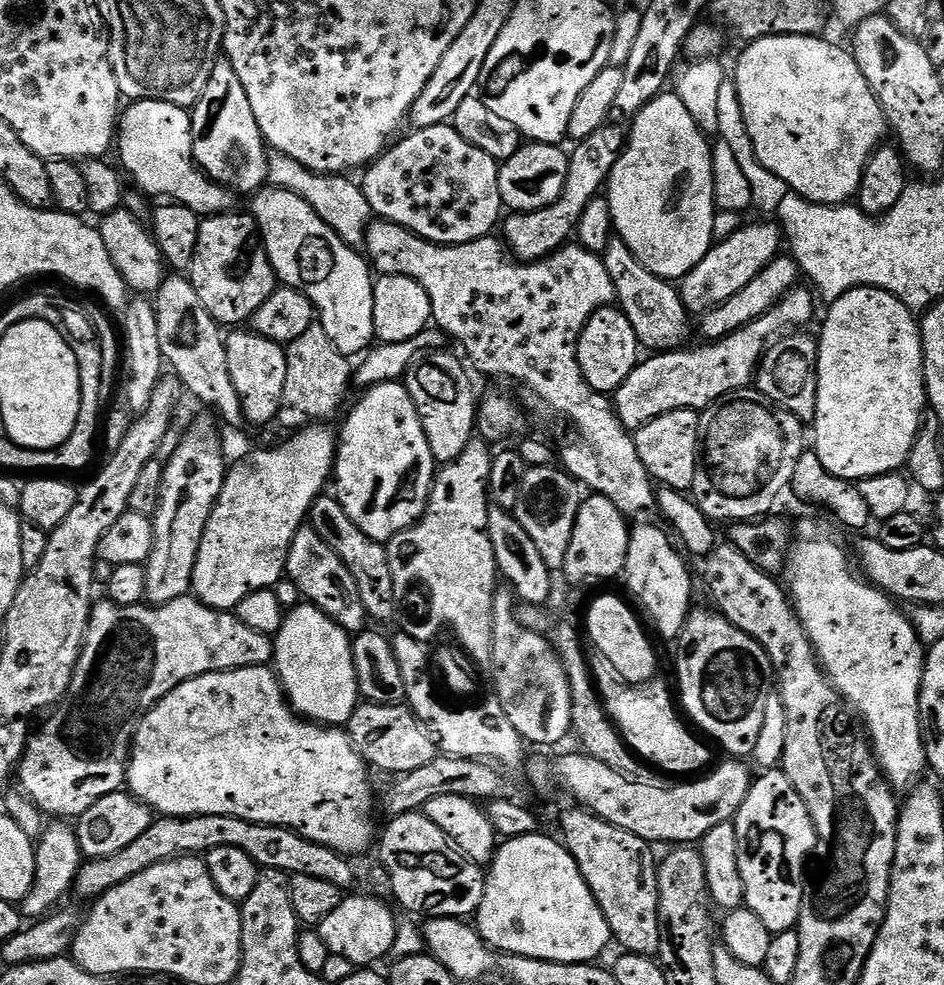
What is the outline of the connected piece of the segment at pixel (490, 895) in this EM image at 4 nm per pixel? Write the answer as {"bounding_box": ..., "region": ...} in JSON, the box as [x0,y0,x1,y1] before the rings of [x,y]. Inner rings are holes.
{"bounding_box":[474,834,612,964],"region":[[[537,834],[533,836],[505,839],[503,843],[497,847],[496,855],[493,856],[491,864],[487,865],[486,868],[484,893],[482,894],[480,908],[474,913],[474,927],[476,931],[480,933],[480,937],[500,954],[525,956],[526,958],[534,958],[535,960],[562,962],[563,964],[591,964],[599,961],[601,959],[599,956],[607,950],[608,944],[610,945],[610,941],[612,940],[610,926],[606,922],[606,918],[602,914],[602,910],[598,906],[598,902],[590,890],[590,886],[586,886],[586,882],[582,878],[582,874],[574,862],[574,858],[569,854],[567,848],[564,847],[559,839],[551,840],[550,837],[544,835],[545,834]]]}

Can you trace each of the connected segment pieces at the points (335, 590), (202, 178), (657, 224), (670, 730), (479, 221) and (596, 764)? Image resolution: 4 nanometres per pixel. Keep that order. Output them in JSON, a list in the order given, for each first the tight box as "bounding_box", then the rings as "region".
[{"bounding_box":[286,526,366,634],"region":[[[311,526],[300,528],[298,534],[294,534],[294,542],[290,542],[286,576],[289,581],[292,579],[293,586],[304,595],[301,597],[307,603],[322,609],[349,634],[365,631],[366,613],[362,597],[358,595],[358,582],[354,582],[354,574],[350,574],[342,558],[338,558],[338,554],[330,550],[330,546]]]},{"bounding_box":[118,100,234,218],"region":[[[165,100],[131,101],[118,116],[118,148],[119,144],[119,167],[127,173],[130,180],[130,175],[132,175],[133,182],[137,184],[133,185],[145,197],[164,196],[160,198],[167,198],[169,201],[177,204],[184,204],[202,218],[219,216],[233,207],[232,199],[234,199],[234,193],[232,189],[211,180],[209,176],[204,175],[196,167],[196,159],[192,156],[192,114],[189,109]]]},{"bounding_box":[606,90,718,282],"region":[[[668,90],[659,96],[655,96],[645,108],[636,116],[636,120],[632,123],[632,132],[628,135],[628,145],[624,148],[624,153],[618,158],[618,162],[614,166],[614,170],[610,174],[606,185],[606,195],[610,202],[612,210],[612,227],[615,235],[619,239],[624,240],[634,255],[648,267],[654,274],[658,274],[663,280],[669,282],[679,282],[690,274],[690,270],[694,270],[694,266],[698,266],[698,262],[702,262],[702,258],[706,258],[706,254],[711,250],[716,232],[716,216],[718,217],[718,209],[716,207],[716,195],[714,194],[714,166],[712,165],[714,153],[708,145],[709,137],[700,128],[699,122],[691,116],[690,110],[682,102],[682,98],[675,91]]]},{"bounding_box":[586,650,713,778],"region":[[[592,650],[587,653],[586,659],[588,671],[592,674],[597,693],[606,705],[609,717],[623,736],[624,743],[641,760],[651,762],[661,773],[673,772],[676,778],[703,773],[713,763],[711,750],[703,744],[705,741],[682,719],[673,689],[671,692],[660,678],[653,678],[647,684],[631,684],[618,675],[618,666],[614,666],[606,654]]]},{"bounding_box":[362,123,505,244],"region":[[[451,123],[426,126],[409,133],[409,136],[401,135],[363,173],[362,187],[373,213],[435,244],[465,244],[493,235],[502,220],[500,212],[505,211],[500,193],[500,164],[496,159],[486,154],[486,150],[478,150],[478,146],[466,142]]]},{"bounding_box":[557,751,754,846],"region":[[[575,751],[557,762],[557,782],[576,799],[573,801],[579,807],[588,809],[622,830],[630,830],[630,834],[638,834],[638,838],[647,840],[653,846],[692,846],[710,834],[714,826],[735,821],[736,812],[752,788],[754,779],[753,769],[743,759],[724,758],[707,774],[687,782],[676,782],[673,788],[667,788],[663,782],[647,784],[631,780],[606,766],[606,762],[583,751]]]}]

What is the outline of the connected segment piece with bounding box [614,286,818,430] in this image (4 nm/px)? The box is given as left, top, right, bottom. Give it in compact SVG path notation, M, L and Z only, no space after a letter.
M797 286L778 301L762 318L750 322L721 340L701 343L701 348L685 346L675 352L661 352L641 359L630 378L618 386L614 403L618 418L625 428L635 430L646 422L674 410L709 408L718 398L749 387L757 379L757 371L766 349L789 330L804 330L816 316L818 296L811 287Z

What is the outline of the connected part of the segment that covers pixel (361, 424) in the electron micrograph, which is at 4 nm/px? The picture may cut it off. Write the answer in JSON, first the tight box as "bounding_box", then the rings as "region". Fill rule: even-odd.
{"bounding_box":[334,383,438,542],"region":[[[403,383],[375,384],[363,395],[364,397],[353,406],[344,429],[341,427],[338,432],[334,495],[346,510],[346,514],[350,514],[354,526],[362,530],[362,534],[387,542],[424,515],[438,465],[430,454],[430,442],[426,442],[426,430],[422,430],[418,410]]]}

